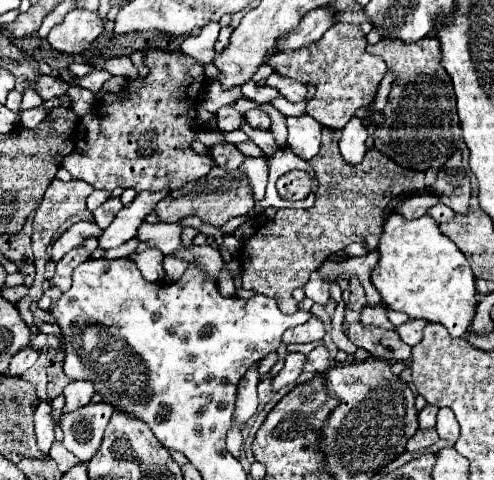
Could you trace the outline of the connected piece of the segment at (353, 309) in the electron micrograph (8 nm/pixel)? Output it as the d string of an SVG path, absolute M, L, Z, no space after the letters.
M351 280L351 300L345 310L345 322L343 328L347 330L349 340L357 348L365 348L373 352L377 358L391 360L391 362L409 362L411 358L411 346L405 344L395 330L383 330L383 328L373 328L373 330L363 330L359 324L359 312L365 306L365 292L359 280Z

